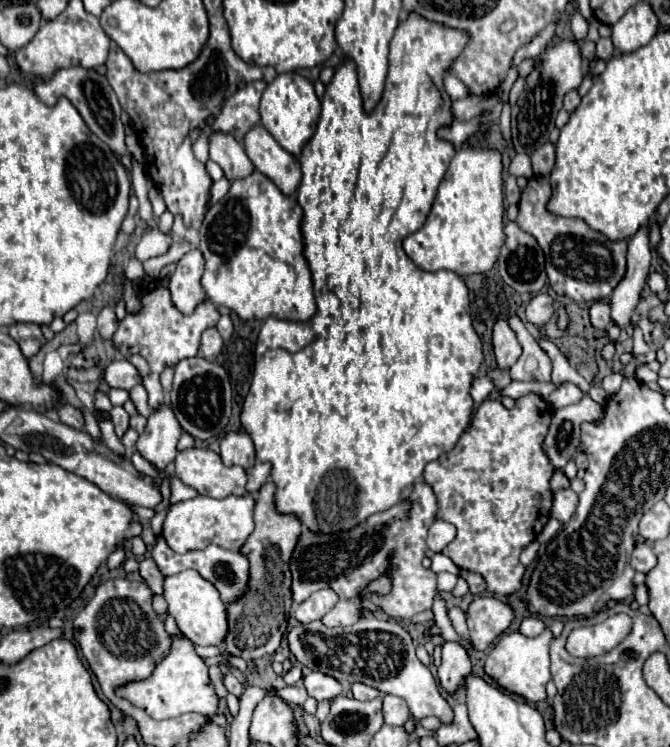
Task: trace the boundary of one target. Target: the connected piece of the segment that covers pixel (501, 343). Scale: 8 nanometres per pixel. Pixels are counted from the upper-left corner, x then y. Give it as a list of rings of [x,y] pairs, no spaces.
[[[497,320],[493,326],[493,350],[499,368],[511,368],[521,356],[521,344],[507,320]]]

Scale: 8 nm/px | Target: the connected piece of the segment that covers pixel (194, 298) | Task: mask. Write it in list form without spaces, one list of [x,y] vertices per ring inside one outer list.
[[[191,250],[177,262],[177,270],[171,276],[171,300],[183,314],[191,314],[205,300],[205,292],[201,288],[203,264],[205,260],[201,252]]]

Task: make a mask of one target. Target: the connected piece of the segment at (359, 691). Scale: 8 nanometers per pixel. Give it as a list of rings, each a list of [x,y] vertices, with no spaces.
[[[353,684],[351,690],[353,690],[353,698],[355,698],[355,700],[373,700],[373,698],[381,696],[375,688],[365,686],[365,684]]]

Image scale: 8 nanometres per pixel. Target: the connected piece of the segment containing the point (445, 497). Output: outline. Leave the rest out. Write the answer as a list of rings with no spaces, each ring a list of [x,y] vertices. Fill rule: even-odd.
[[[535,394],[519,398],[511,410],[489,398],[479,404],[459,444],[423,470],[423,480],[437,496],[437,516],[457,528],[455,540],[443,548],[443,554],[461,570],[481,574],[487,590],[501,598],[519,592],[525,576],[519,554],[549,520],[551,476],[555,472],[543,450],[549,420],[551,406]]]

